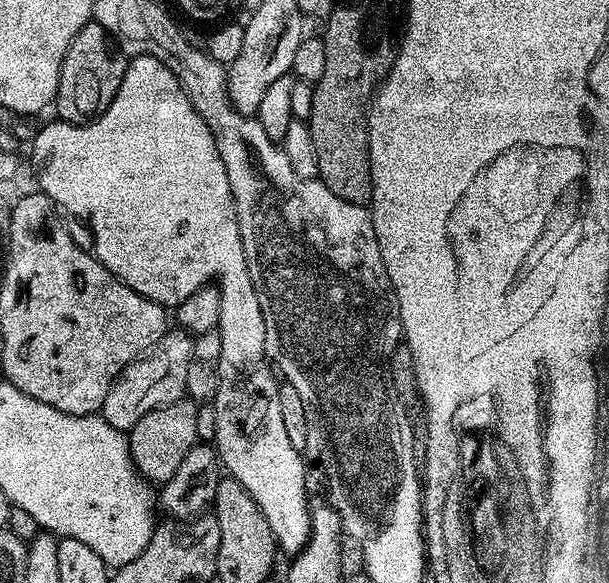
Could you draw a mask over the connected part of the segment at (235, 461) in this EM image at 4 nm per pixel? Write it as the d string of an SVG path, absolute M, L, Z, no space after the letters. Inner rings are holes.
M159 55L134 56L127 61L125 77L122 78L121 86L110 102L105 113L89 119L89 124L48 124L32 140L32 164L36 167L36 176L40 179L39 191L52 199L53 205L65 208L76 216L85 216L88 219L88 228L92 231L92 244L96 259L110 270L118 279L130 286L138 294L150 298L154 302L165 306L175 306L186 302L190 294L196 289L211 285L215 282L220 289L220 323L218 325L218 338L222 342L222 354L220 355L220 381L216 387L215 405L217 410L217 434L214 441L217 456L223 471L231 479L243 486L258 502L258 510L266 514L266 522L270 522L270 530L276 539L276 547L281 553L303 552L308 544L312 531L310 530L310 495L308 496L308 484L304 481L304 468L306 460L301 449L286 438L286 426L282 423L282 406L278 406L278 394L280 384L277 373L266 354L266 322L262 318L262 310L258 306L258 298L254 294L254 282L250 282L250 270L246 266L246 258L242 250L242 238L236 221L236 207L230 190L230 178L226 178L226 166L222 166L222 158L218 154L218 146L212 137L212 131L206 126L206 122L198 115L190 98L184 93L184 87L178 78L165 66Z

